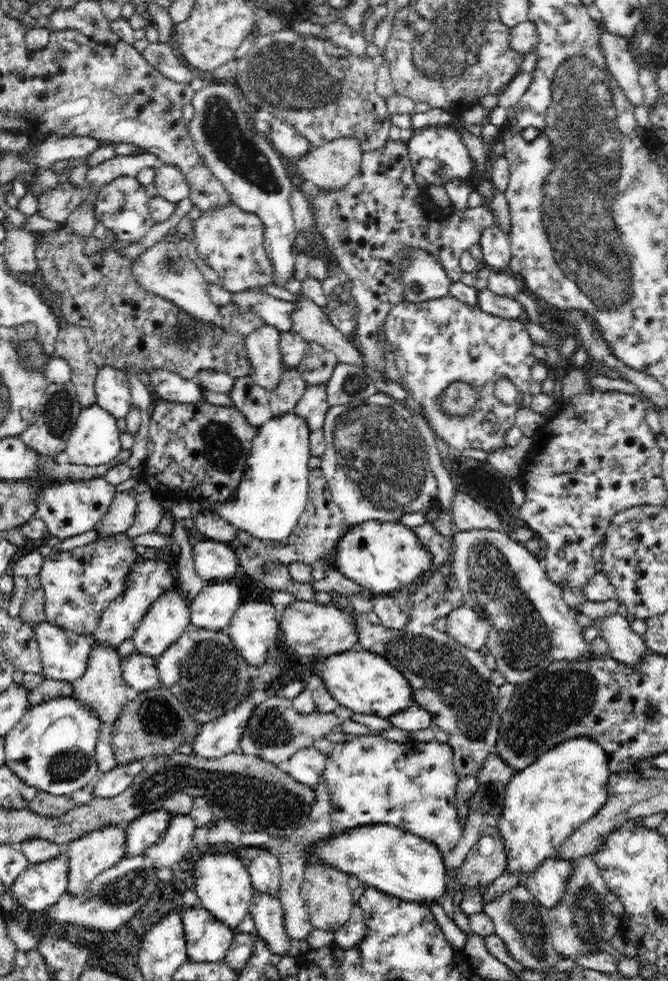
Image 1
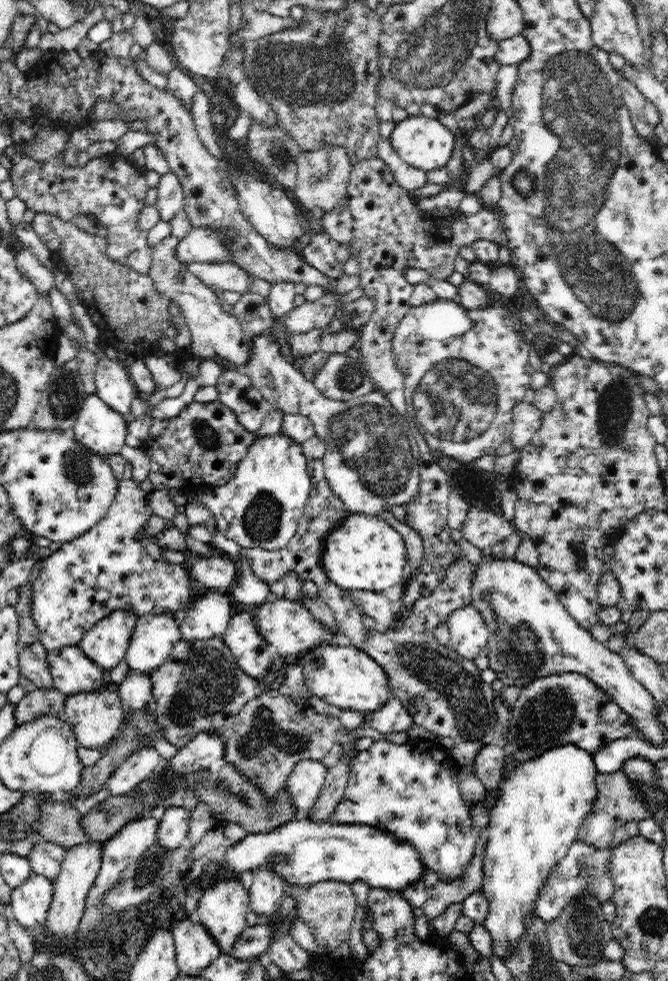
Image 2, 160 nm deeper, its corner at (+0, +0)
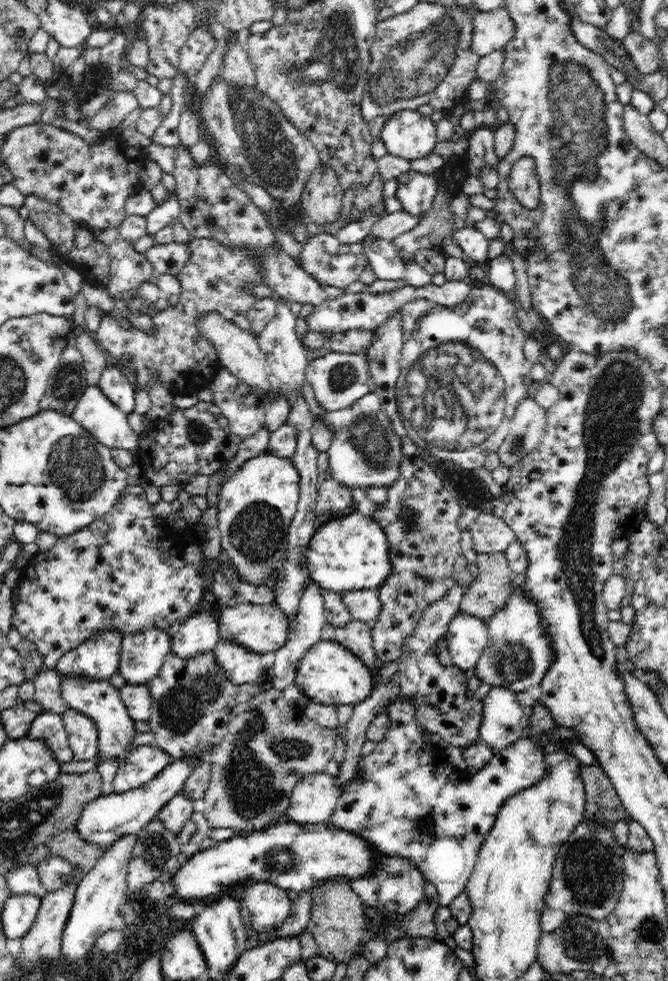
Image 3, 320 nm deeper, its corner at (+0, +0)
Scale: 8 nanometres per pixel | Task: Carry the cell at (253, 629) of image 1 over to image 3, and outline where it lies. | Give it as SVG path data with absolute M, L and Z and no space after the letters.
M220 640L213 650L214 659L228 681L234 684L257 684L264 673L260 655L244 647Z

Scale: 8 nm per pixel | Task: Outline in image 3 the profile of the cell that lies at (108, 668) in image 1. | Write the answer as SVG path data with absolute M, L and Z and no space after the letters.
M66 710L61 715L64 728L68 735L68 745L72 749L72 761L82 762L90 760L96 755L96 744L98 742L98 731L92 719L76 710Z

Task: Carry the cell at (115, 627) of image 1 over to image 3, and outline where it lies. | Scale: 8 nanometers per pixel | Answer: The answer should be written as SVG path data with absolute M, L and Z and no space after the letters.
M104 632L96 638L68 651L57 662L54 671L62 679L82 677L92 681L108 681L118 672L123 640L117 632Z

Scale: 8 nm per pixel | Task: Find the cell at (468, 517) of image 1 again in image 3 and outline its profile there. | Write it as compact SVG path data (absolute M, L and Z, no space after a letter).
M481 512L467 528L476 553L504 553L515 541L515 534L502 518Z

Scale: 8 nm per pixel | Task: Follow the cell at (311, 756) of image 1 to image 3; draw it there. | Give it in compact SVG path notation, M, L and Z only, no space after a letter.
M327 773L310 775L299 780L290 797L286 821L302 824L331 824L333 810L337 807L342 792L335 784L335 778Z

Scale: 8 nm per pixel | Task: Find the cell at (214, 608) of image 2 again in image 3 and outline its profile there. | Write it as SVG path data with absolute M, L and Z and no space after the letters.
M216 611L197 612L188 617L175 637L171 638L170 652L190 660L194 655L213 651L220 640Z

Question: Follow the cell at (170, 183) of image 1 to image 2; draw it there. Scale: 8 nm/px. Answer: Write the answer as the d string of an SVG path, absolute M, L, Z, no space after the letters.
M170 171L161 176L157 185L156 209L160 214L160 221L170 223L170 220L183 209L184 193L178 177Z

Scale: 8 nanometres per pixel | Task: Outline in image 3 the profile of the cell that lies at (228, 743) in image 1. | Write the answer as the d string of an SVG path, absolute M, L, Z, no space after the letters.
M190 757L187 761L186 759L173 760L156 778L136 790L120 794L113 792L88 802L84 805L75 825L76 833L87 844L92 844L102 850L112 848L112 844L116 844L120 838L136 835L139 830L144 828L144 824L148 824L152 818L157 818L160 809L170 798L174 798L174 794L183 790L184 781L190 776L190 770L199 760L200 758L196 757Z

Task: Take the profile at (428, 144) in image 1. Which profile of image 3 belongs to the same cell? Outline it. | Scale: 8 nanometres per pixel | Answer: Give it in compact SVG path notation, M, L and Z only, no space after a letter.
M402 110L390 116L379 138L388 154L408 161L428 157L437 143L435 123L414 110Z

